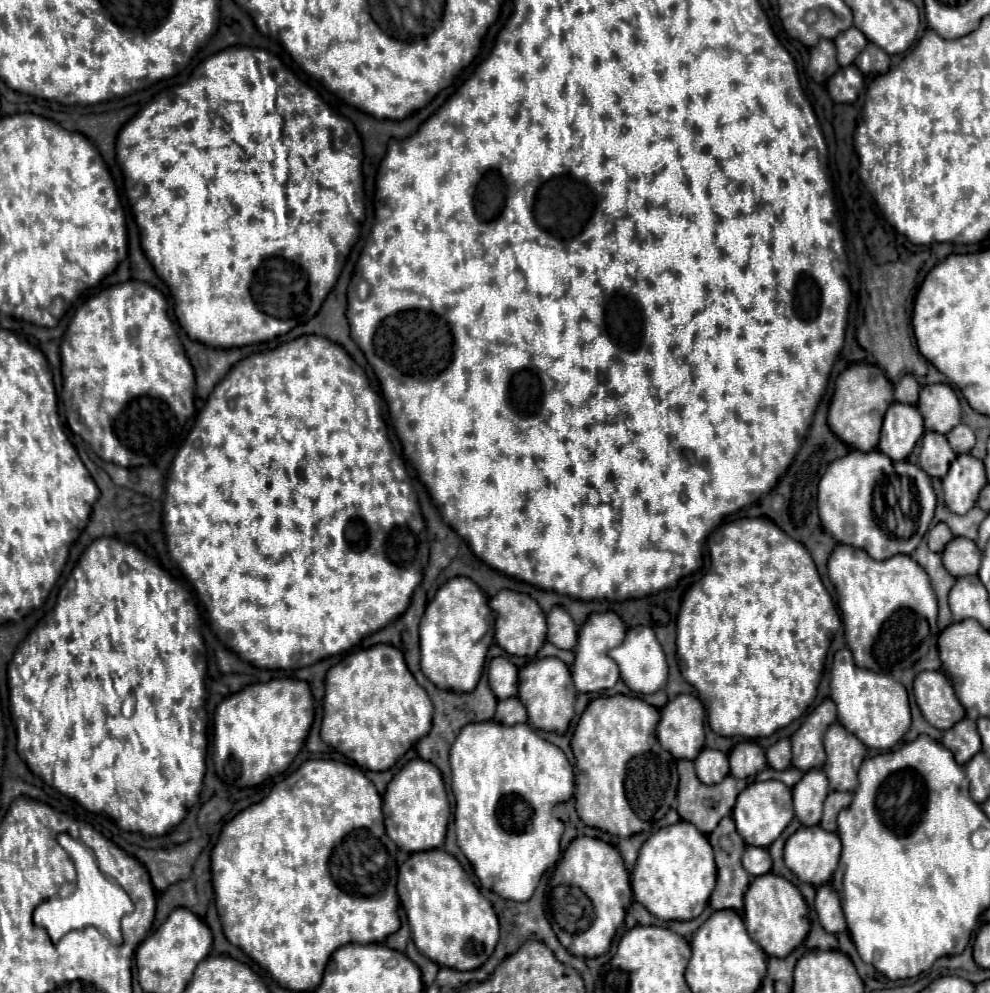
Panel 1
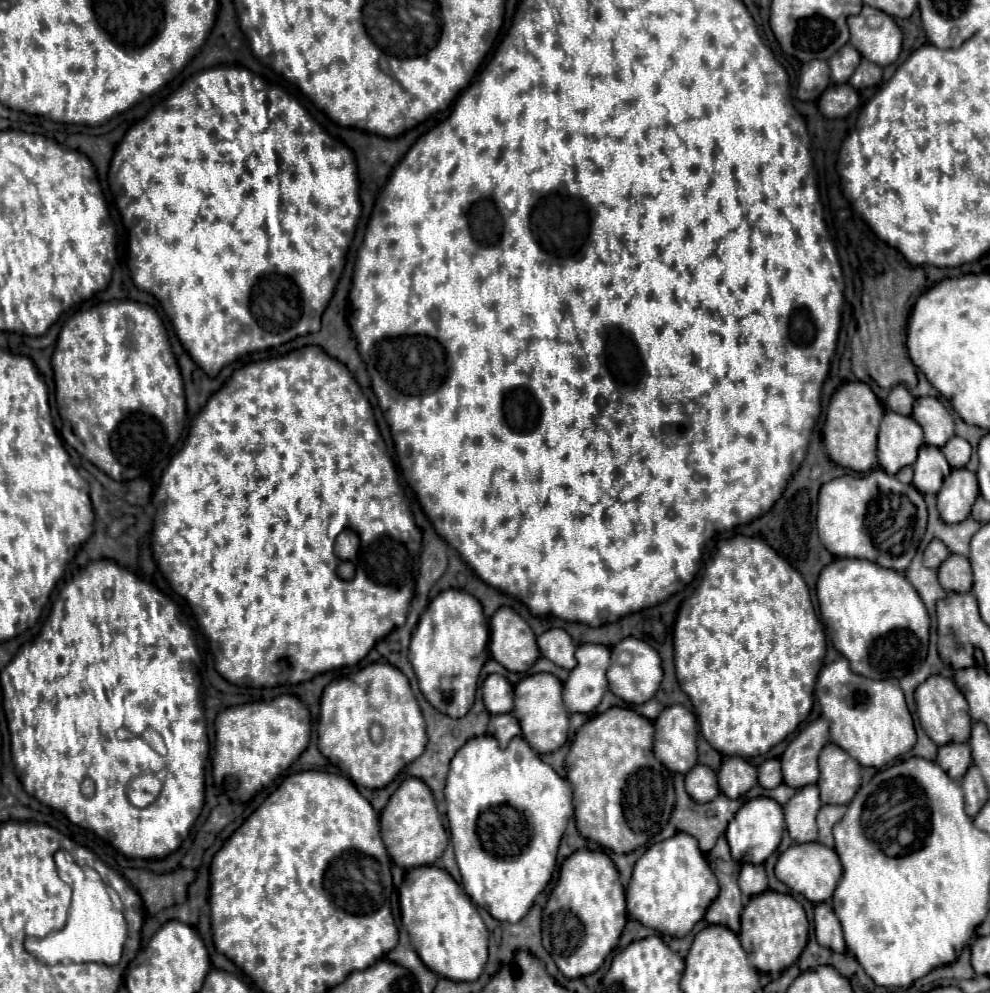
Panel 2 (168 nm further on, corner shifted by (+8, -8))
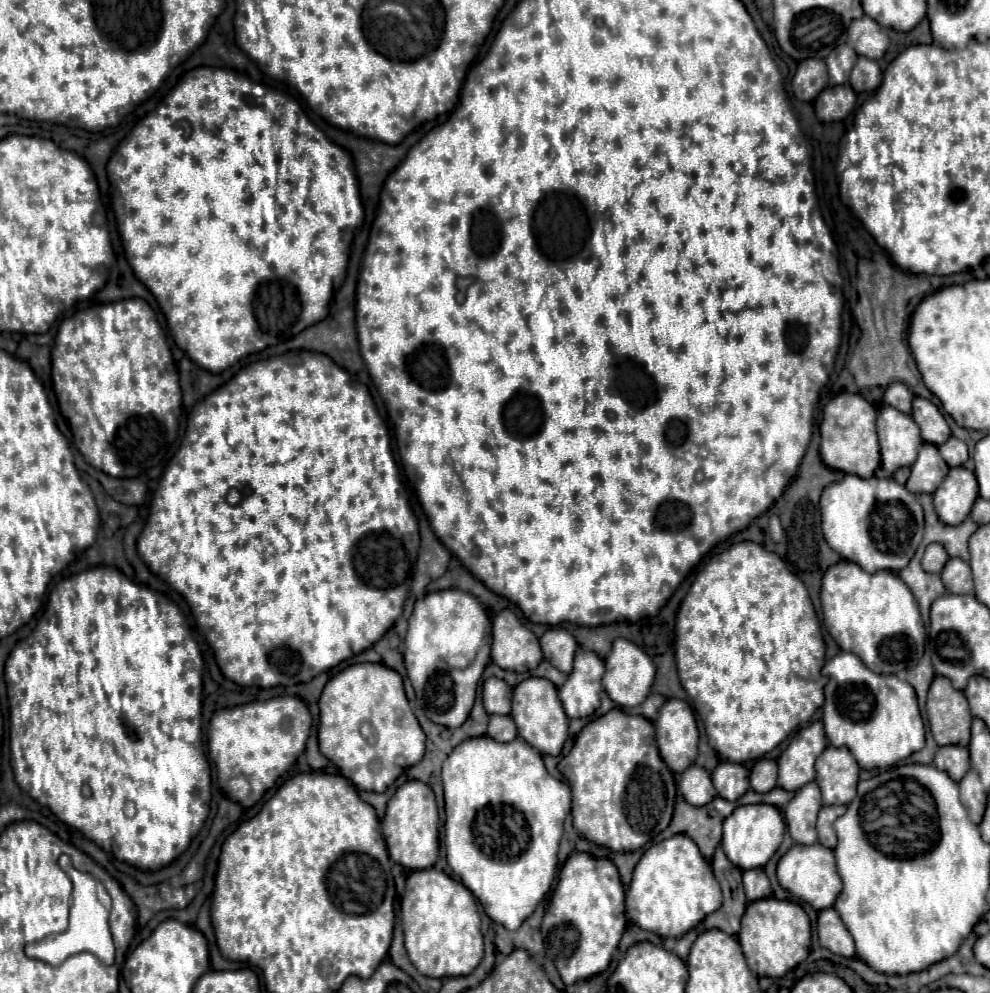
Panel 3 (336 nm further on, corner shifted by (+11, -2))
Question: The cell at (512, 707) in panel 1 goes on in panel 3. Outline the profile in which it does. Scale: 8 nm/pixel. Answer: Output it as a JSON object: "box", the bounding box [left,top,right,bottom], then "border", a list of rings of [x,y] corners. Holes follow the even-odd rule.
{"box":[488,715,518,741],"border":[[[490,715],[490,723],[488,723],[488,735],[496,741],[512,741],[518,731],[516,731],[516,723],[512,721],[510,715]]]}

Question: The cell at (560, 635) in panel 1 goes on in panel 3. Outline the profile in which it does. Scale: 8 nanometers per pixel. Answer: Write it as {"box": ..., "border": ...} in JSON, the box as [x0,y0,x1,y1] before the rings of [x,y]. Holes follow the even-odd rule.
{"box":[540,629,578,673],"border":[[[548,629],[540,637],[540,645],[546,661],[550,661],[556,669],[564,673],[572,671],[572,661],[574,661],[578,643],[566,629]]]}

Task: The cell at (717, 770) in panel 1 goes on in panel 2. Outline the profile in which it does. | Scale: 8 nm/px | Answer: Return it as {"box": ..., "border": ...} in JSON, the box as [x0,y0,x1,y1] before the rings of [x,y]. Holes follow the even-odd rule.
{"box":[685,765,719,801],"border":[[[695,765],[685,775],[685,789],[693,801],[713,801],[719,795],[717,777],[707,765]]]}

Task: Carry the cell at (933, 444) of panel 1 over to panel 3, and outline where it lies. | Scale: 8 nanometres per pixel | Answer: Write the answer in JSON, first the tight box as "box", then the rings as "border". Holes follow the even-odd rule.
{"box":[906,443,948,493],"border":[[[924,443],[918,451],[918,459],[912,465],[912,473],[906,481],[908,491],[912,493],[934,493],[948,473],[948,465],[938,453],[938,447]]]}

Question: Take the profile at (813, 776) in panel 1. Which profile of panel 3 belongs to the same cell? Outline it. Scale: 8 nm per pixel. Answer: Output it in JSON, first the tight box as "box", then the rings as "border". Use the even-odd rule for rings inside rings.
{"box":[784,783,822,845],"border":[[[806,783],[804,787],[800,787],[794,797],[790,799],[790,803],[784,809],[784,819],[788,825],[788,831],[792,835],[792,839],[796,843],[802,845],[812,845],[816,843],[816,815],[818,809],[822,807],[822,799],[820,799],[820,789],[816,787],[816,783]]]}

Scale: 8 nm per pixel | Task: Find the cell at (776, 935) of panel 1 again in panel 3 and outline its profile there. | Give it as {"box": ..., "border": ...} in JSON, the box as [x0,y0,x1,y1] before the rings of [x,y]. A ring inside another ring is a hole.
{"box":[738,897,810,977],"border":[[[764,897],[748,903],[738,941],[742,945],[746,963],[752,969],[752,973],[764,977],[782,977],[798,963],[802,963],[810,953],[810,919],[804,913],[804,909],[794,901]]]}

